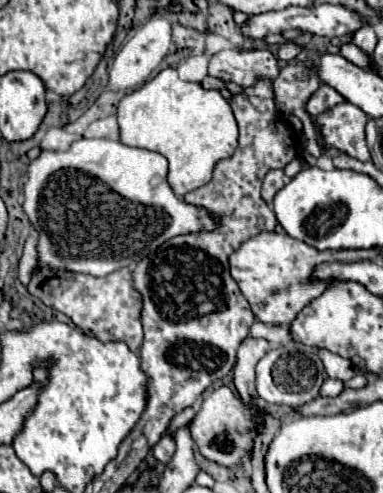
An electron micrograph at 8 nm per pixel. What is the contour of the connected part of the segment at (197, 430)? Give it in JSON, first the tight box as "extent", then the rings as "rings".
{"extent":[188,385,254,467],"rings":[[[226,385],[214,389],[210,395],[202,399],[200,409],[196,411],[194,419],[188,425],[190,435],[194,443],[198,445],[200,453],[214,463],[220,463],[224,467],[234,467],[242,461],[244,455],[252,449],[254,439],[254,419],[248,405],[242,403],[240,397],[236,397]]]}

